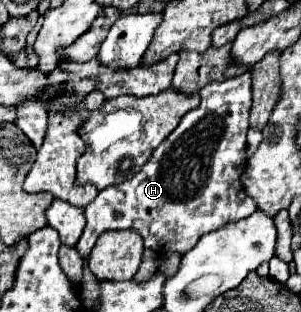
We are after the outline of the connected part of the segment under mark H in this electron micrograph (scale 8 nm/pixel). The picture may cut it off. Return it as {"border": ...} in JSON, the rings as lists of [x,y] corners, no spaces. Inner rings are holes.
{"border":[[[244,72],[240,76],[222,80],[222,82],[210,82],[204,86],[202,102],[198,108],[190,110],[176,130],[152,152],[148,162],[142,166],[138,174],[124,180],[122,184],[108,186],[100,190],[94,202],[86,206],[86,228],[76,244],[76,250],[82,258],[88,258],[90,250],[94,248],[98,236],[106,230],[136,230],[144,246],[148,250],[154,250],[156,254],[170,254],[178,252],[184,256],[190,248],[196,246],[202,234],[218,230],[234,220],[248,218],[254,210],[258,210],[254,198],[250,198],[240,182],[240,176],[244,172],[244,166],[248,162],[248,144],[246,144],[246,132],[248,132],[248,116],[250,116],[250,104],[252,104],[252,78],[250,72]]]}

